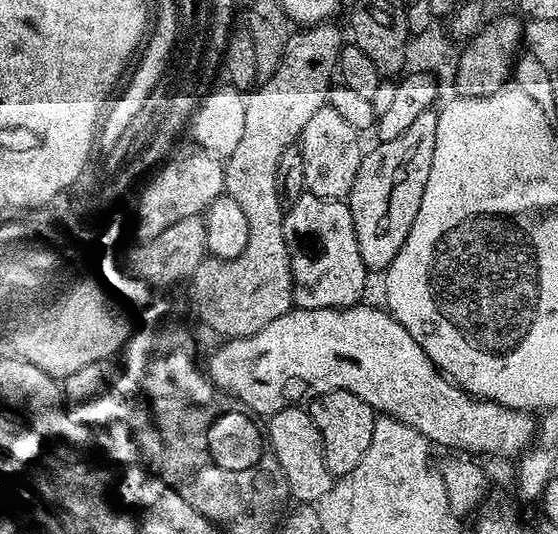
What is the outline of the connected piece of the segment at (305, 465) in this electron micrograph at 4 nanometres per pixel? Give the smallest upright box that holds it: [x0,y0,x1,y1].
[268,407,336,504]

